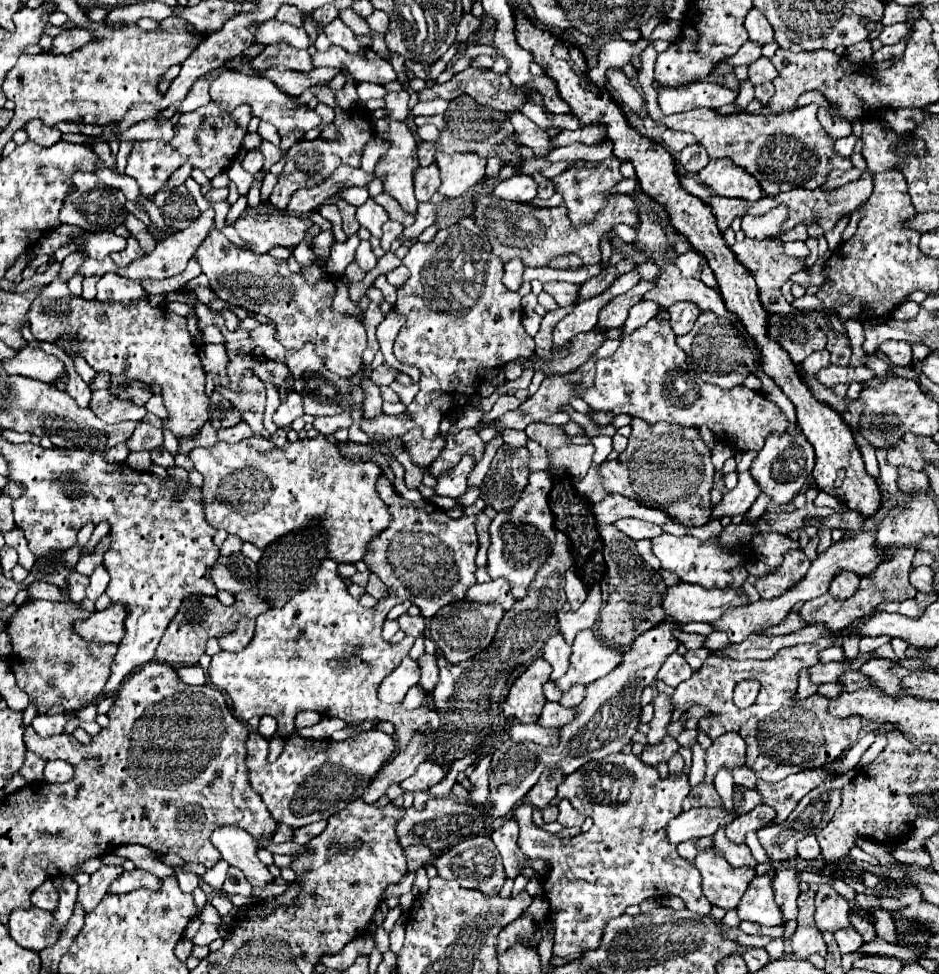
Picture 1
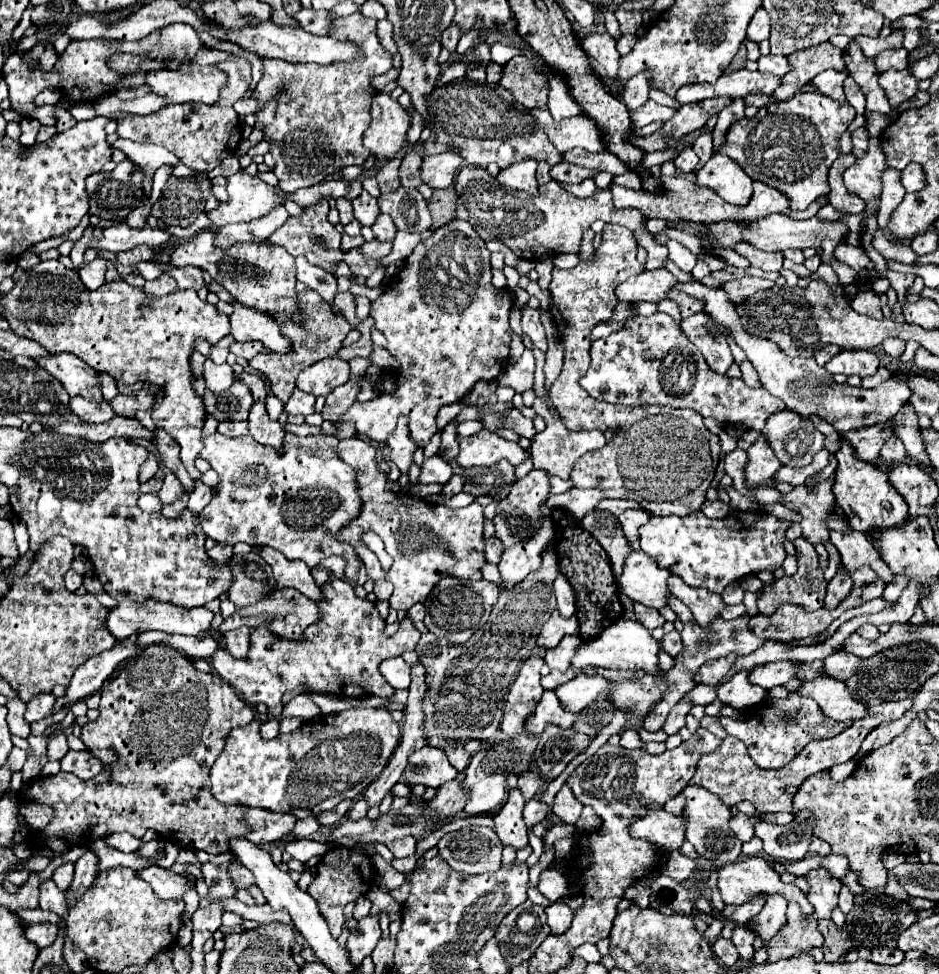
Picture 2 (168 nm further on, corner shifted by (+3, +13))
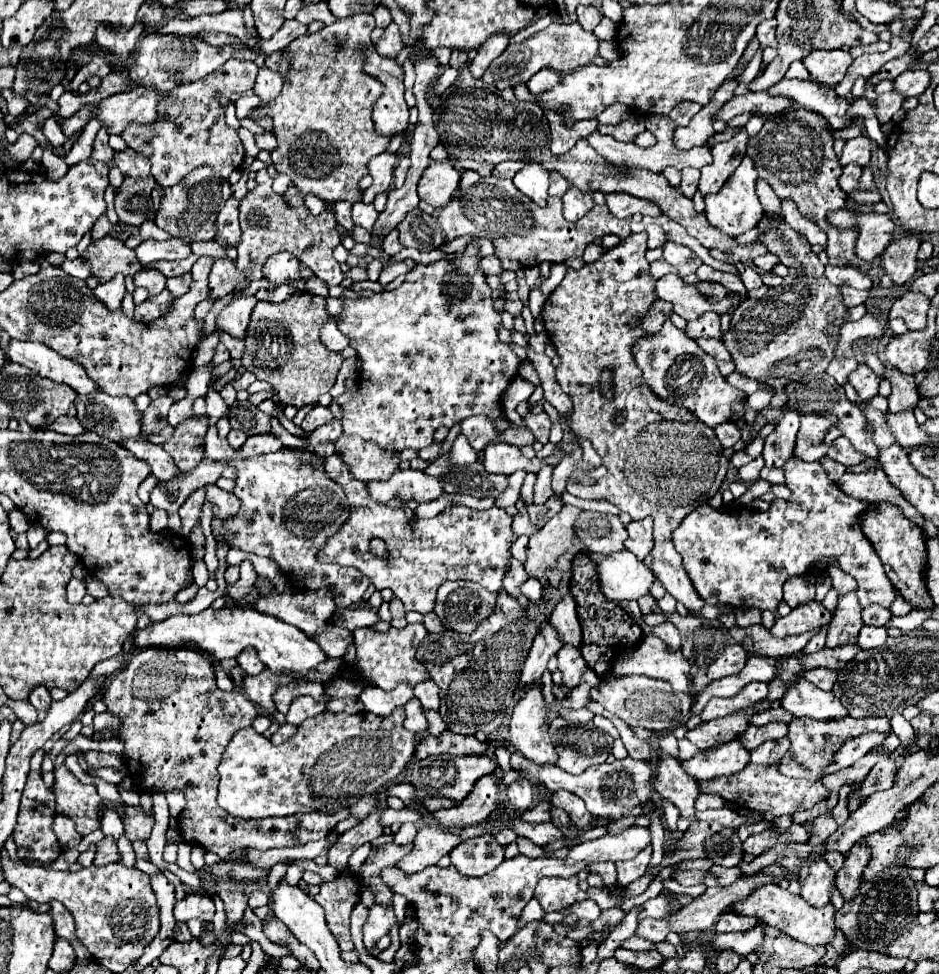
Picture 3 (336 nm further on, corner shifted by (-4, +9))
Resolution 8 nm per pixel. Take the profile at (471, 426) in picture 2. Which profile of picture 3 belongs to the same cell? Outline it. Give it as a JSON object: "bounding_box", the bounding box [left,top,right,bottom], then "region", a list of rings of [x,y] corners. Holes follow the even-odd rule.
{"bounding_box":[450,437,476,465],"region":[[[466,437],[454,441],[450,451],[450,465],[470,465],[476,461],[476,451],[466,443]]]}

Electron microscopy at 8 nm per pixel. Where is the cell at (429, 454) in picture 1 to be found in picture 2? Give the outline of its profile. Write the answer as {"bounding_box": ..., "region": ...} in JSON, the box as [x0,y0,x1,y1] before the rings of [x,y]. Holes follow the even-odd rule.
{"bounding_box":[387,417,417,475],"region":[[[399,417],[399,425],[389,435],[387,443],[393,449],[391,459],[395,461],[395,465],[399,467],[399,471],[403,475],[407,475],[409,473],[409,467],[413,465],[413,453],[417,451],[417,445],[415,445],[415,441],[411,441],[411,433],[407,429],[407,417]]]}

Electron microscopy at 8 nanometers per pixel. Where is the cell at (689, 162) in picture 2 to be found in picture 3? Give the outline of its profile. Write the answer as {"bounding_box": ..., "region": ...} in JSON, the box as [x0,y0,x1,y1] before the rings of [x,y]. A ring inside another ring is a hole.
{"bounding_box":[680,167,700,199],"region":[[[692,167],[682,169],[682,183],[680,183],[680,191],[682,191],[688,199],[692,199],[692,197],[694,197],[694,193],[696,193],[698,177],[700,177],[700,171],[698,171],[698,169],[692,169]]]}

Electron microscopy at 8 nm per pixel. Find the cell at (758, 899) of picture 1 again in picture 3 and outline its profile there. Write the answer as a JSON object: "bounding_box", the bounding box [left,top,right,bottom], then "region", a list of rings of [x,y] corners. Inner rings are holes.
{"bounding_box":[714,911,758,933],"region":[[[726,911],[720,915],[720,919],[714,923],[714,931],[716,933],[728,933],[728,931],[750,931],[754,925],[758,923],[758,919],[754,917],[746,917],[746,915],[736,915],[732,911]]]}

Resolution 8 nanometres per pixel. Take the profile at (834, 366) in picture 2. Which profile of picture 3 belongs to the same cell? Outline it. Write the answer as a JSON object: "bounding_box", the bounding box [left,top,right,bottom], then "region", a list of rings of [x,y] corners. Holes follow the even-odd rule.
{"bounding_box":[850,363,880,401],"region":[[[860,363],[858,369],[850,375],[850,385],[856,389],[860,401],[870,401],[872,397],[878,395],[880,377],[868,365]]]}

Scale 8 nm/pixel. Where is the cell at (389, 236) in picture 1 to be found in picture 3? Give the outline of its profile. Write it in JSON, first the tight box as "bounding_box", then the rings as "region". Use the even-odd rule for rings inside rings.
{"bounding_box":[382,231,402,257],"region":[[[392,231],[392,233],[384,239],[384,243],[382,243],[382,251],[392,257],[392,255],[396,255],[400,249],[402,249],[402,245],[399,243],[398,231]]]}

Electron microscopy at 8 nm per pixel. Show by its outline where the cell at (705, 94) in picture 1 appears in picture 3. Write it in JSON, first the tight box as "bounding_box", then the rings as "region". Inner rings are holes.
{"bounding_box":[768,79,854,129],"region":[[[782,79],[768,89],[770,95],[784,95],[792,99],[798,107],[812,109],[824,115],[834,129],[846,129],[852,125],[854,117],[848,115],[850,103],[844,97],[838,97],[836,91],[828,85],[818,85],[814,81],[790,81]]]}

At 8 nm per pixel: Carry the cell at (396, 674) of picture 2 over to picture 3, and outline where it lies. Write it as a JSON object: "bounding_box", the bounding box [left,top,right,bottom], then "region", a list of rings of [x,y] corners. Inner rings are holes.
{"bounding_box":[360,683,414,717],"region":[[[406,683],[398,685],[394,691],[382,691],[378,687],[366,687],[362,693],[360,693],[360,701],[364,705],[364,709],[368,713],[374,713],[378,717],[386,717],[390,715],[396,707],[402,707],[406,705],[408,699],[412,699],[414,695],[414,689]]]}

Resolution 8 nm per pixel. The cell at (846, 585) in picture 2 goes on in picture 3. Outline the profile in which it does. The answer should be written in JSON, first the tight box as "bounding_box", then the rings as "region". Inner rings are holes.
{"bounding_box":[826,593,862,649],"region":[[[848,593],[838,601],[836,613],[830,621],[830,629],[828,629],[828,639],[826,639],[826,647],[828,649],[836,649],[842,645],[850,645],[850,641],[858,639],[858,633],[862,629],[862,619],[860,619],[860,603],[856,593]]]}

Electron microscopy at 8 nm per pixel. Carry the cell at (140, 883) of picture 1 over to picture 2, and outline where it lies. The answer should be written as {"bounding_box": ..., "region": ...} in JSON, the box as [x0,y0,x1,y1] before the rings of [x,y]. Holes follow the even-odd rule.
{"bounding_box":[137,865,187,899],"region":[[[149,865],[141,871],[137,871],[137,877],[147,881],[157,897],[161,899],[181,899],[187,889],[187,877],[177,875],[171,869],[161,869],[157,865]]]}

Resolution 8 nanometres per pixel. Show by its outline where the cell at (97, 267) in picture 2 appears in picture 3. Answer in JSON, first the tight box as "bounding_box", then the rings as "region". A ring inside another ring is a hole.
{"bounding_box":[92,275,126,309],"region":[[[116,275],[112,281],[100,283],[92,291],[94,291],[94,297],[98,301],[102,301],[106,307],[120,309],[122,299],[124,299],[124,293],[126,293],[126,289],[124,289],[124,275]]]}

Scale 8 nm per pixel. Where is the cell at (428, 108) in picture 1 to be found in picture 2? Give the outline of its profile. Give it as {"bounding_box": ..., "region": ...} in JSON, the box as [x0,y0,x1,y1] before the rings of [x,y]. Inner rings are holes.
{"bounding_box":[435,61,465,89],"region":[[[453,61],[453,63],[451,63],[451,65],[441,73],[441,77],[439,77],[439,81],[437,81],[435,89],[437,89],[439,85],[445,85],[445,83],[449,83],[449,81],[457,79],[457,77],[463,77],[463,75],[465,75],[465,65],[463,65],[463,63]]]}

